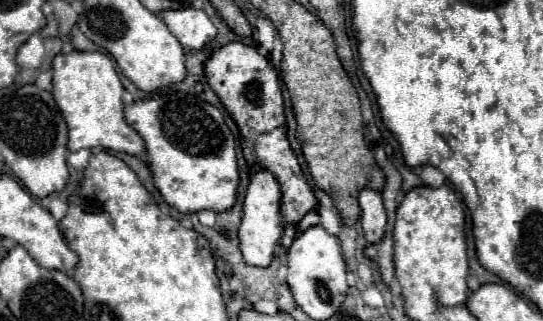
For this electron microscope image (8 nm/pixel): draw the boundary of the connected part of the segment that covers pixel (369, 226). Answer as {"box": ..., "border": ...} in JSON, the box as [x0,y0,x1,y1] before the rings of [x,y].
{"box":[359,188,387,242],"border":[[[363,188],[359,192],[359,206],[361,206],[361,224],[367,242],[379,240],[379,236],[383,236],[383,228],[387,222],[381,194],[371,188]]]}

